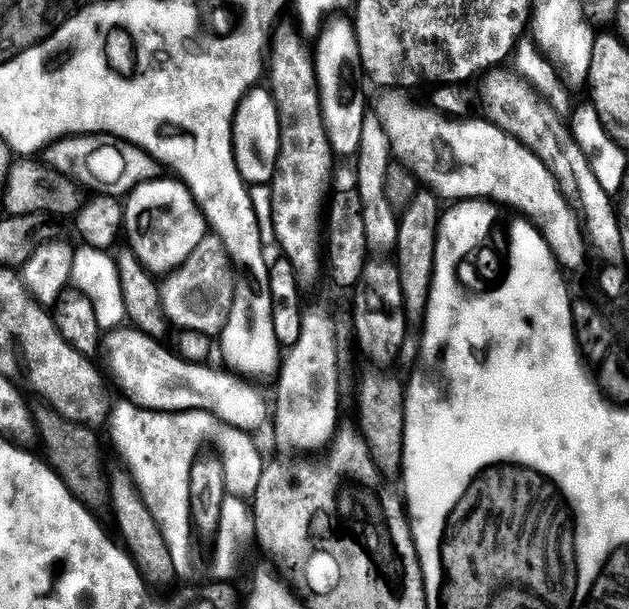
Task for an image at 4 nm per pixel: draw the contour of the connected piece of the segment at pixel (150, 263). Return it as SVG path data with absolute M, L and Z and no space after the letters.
M161 178L138 186L133 192L128 193L124 204L124 232L126 240L128 236L127 247L144 263L149 272L160 278L167 277L183 267L186 260L194 254L194 250L202 242L202 238L210 232L208 222L200 210L200 205L192 196L191 190L179 179L172 179Z

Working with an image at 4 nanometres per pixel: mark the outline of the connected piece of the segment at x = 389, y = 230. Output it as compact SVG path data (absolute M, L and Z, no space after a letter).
M374 112L363 120L362 142L356 158L358 162L358 185L356 191L362 198L368 253L373 259L389 259L395 255L398 244L398 214L386 198L386 174L392 163L389 138Z

